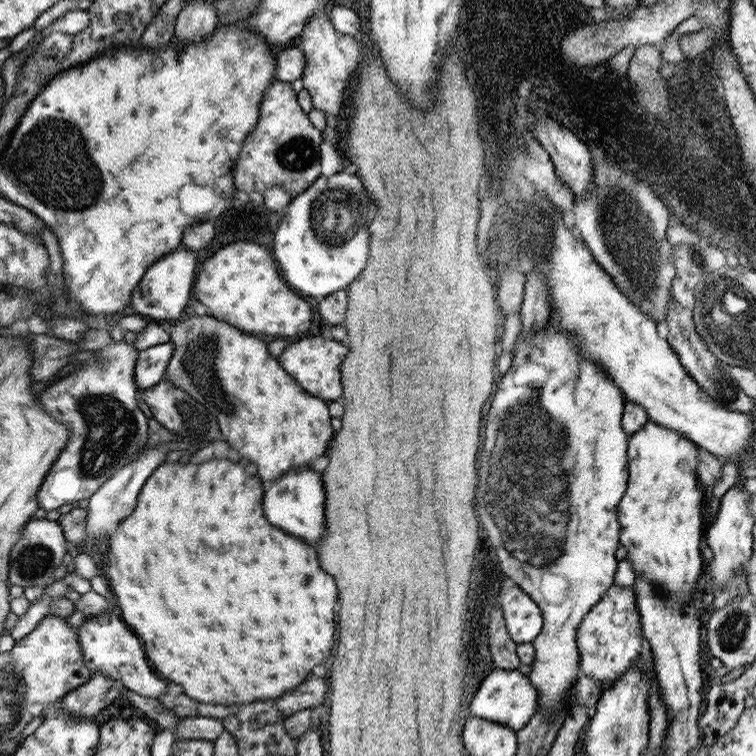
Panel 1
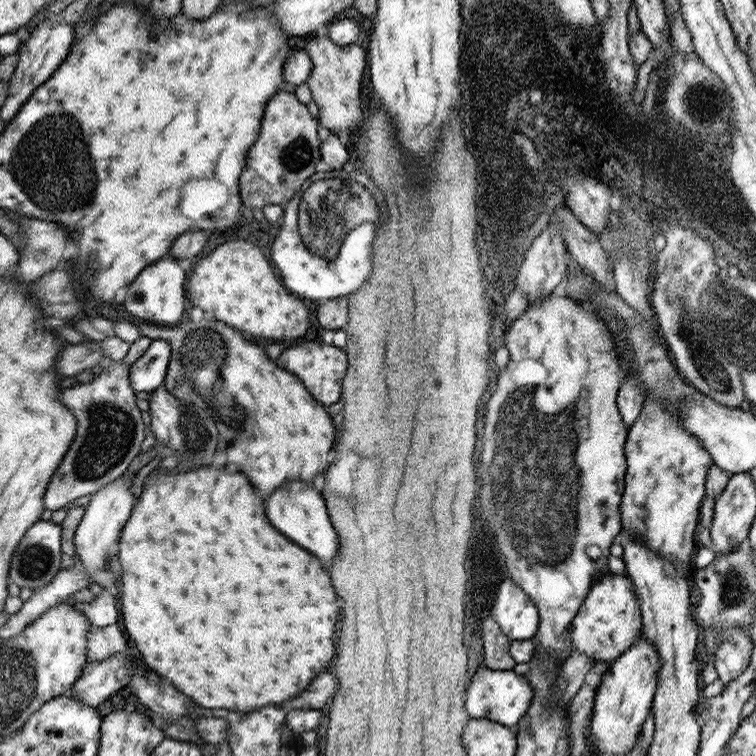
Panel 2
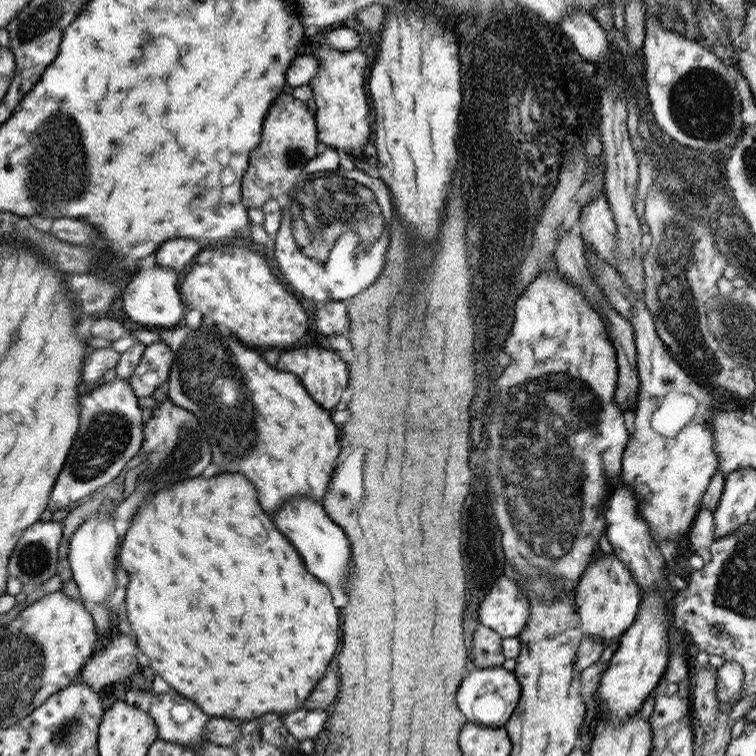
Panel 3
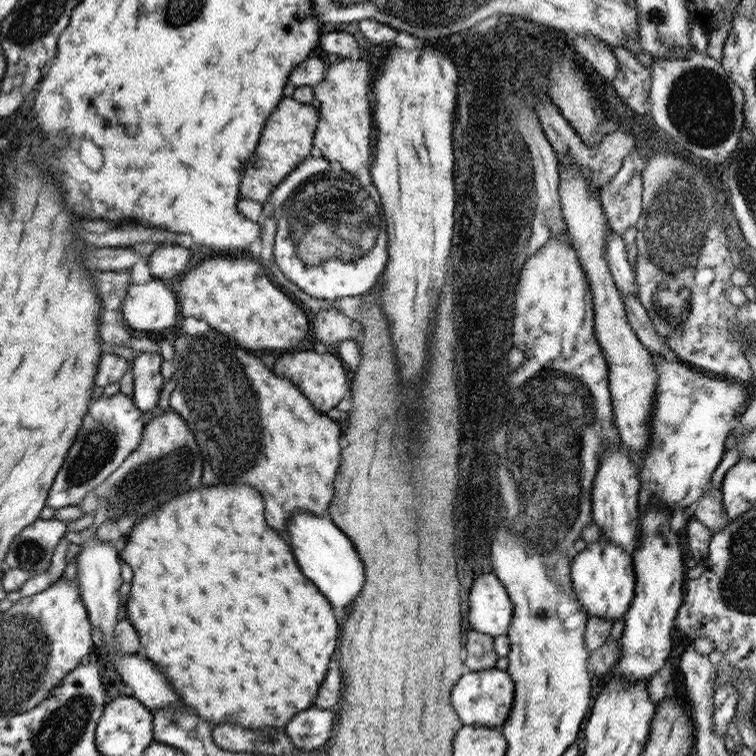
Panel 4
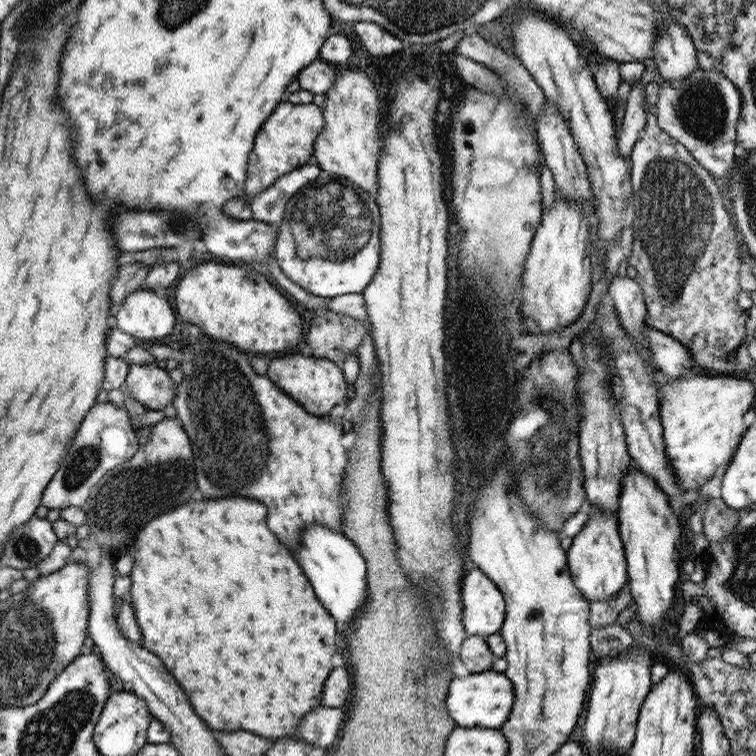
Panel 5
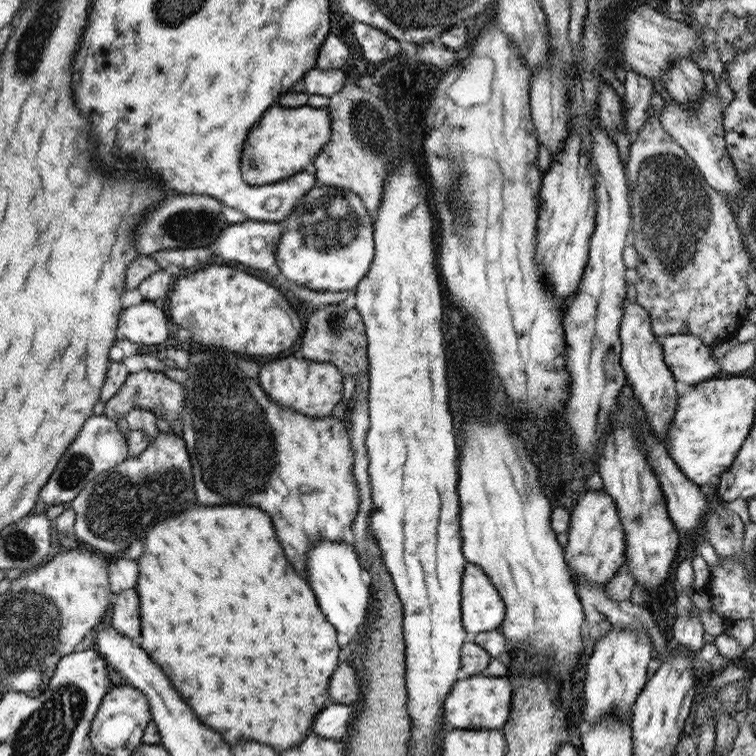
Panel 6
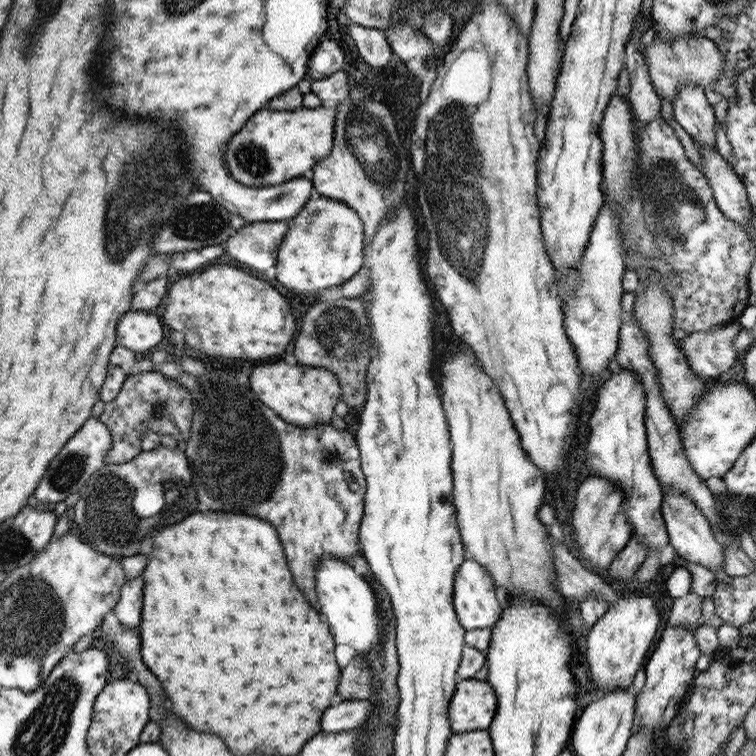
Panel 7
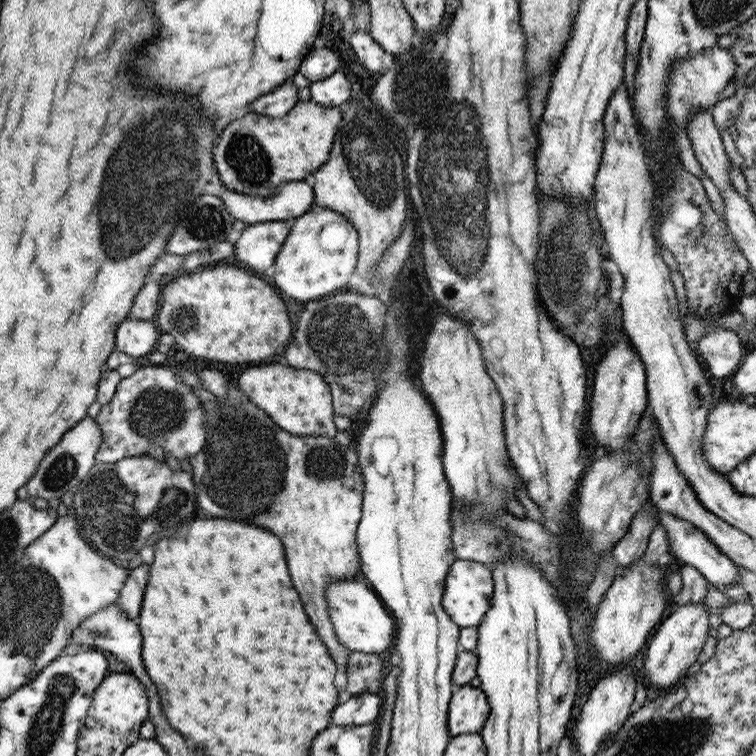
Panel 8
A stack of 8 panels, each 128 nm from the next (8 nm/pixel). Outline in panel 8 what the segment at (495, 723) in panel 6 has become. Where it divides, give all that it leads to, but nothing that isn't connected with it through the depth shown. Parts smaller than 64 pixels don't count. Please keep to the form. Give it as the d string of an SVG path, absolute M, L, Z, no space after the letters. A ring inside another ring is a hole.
M456 687L447 714L450 737L480 733L490 711L486 695L480 687Z

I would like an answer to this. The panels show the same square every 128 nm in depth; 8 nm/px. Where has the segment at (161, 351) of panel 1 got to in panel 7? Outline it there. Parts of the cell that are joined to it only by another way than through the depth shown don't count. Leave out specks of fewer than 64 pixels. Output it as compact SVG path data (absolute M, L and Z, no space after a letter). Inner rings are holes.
M143 371L129 375L123 382L120 393L107 403L99 416L112 435L112 446L104 456L106 464L124 464L142 451L140 432L152 430L156 434L170 434L176 440L186 441L191 434L195 402L191 393L177 380L166 377L159 371Z

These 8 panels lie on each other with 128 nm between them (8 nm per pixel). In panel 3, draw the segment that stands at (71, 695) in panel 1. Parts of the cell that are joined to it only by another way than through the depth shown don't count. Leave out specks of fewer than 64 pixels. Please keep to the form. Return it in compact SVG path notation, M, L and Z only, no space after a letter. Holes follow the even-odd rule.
M129 631L120 633L104 648L94 654L78 677L96 692L114 682L122 682L136 674L140 666L137 662L138 646Z

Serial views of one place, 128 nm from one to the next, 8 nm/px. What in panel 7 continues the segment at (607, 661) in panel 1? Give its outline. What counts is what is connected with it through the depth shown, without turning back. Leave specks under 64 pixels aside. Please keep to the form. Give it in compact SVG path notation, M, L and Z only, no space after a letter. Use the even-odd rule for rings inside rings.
M596 474L584 479L578 488L572 515L577 542L575 547L582 554L584 562L591 564L596 570L608 569L614 557L626 546L633 534L632 525L622 508L622 501L622 494L617 492L615 484L602 475Z

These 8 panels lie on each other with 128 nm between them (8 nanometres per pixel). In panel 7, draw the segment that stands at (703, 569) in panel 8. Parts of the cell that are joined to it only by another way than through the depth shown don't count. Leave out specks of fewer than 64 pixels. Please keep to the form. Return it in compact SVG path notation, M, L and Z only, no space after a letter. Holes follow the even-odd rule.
M666 490L661 504L662 516L667 528L669 544L687 562L695 562L715 573L725 565L725 552L723 542L720 541L712 530L710 523L700 509L679 490Z

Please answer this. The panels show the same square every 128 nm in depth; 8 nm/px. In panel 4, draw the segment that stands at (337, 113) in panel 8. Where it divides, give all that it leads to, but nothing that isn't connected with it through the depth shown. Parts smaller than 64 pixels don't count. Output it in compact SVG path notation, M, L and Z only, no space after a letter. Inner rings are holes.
M283 97L281 104L274 108L266 121L254 156L249 158L246 176L241 183L243 199L263 204L270 201L272 192L287 179L288 174L311 156L318 118L318 112L312 105L298 102L292 97Z

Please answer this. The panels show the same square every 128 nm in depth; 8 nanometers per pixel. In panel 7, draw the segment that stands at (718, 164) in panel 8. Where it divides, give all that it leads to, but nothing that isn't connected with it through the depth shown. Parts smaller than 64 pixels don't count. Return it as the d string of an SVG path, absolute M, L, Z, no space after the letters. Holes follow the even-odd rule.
M695 84L681 86L673 98L678 124L698 147L714 147L716 141L715 107L706 100L706 90Z

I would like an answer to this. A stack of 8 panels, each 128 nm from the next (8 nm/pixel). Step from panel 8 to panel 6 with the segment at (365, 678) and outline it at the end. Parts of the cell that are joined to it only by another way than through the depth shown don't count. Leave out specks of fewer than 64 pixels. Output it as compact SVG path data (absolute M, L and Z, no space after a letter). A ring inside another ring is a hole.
M340 664L330 682L330 702L352 705L361 698L363 688L356 670L350 664Z

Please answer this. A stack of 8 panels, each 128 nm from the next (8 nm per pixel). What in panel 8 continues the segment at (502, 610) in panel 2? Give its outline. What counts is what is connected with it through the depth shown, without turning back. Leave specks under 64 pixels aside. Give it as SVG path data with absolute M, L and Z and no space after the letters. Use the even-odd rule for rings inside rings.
M456 559L450 566L445 580L442 607L460 629L478 627L486 612L490 610L490 600L494 594L494 581L491 571L484 564L473 560Z

